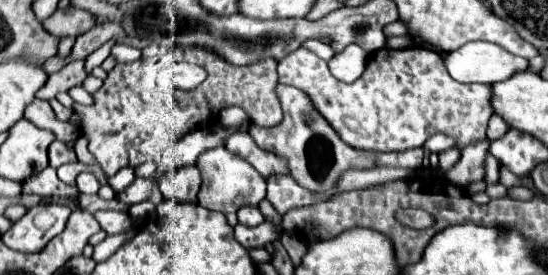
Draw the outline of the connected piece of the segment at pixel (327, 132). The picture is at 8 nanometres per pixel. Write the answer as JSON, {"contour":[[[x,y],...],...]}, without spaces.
{"contour":[[[277,85],[275,93],[279,97],[279,103],[283,107],[283,121],[275,129],[251,129],[253,139],[259,147],[279,153],[289,161],[291,177],[311,191],[323,191],[331,189],[339,175],[343,175],[347,169],[367,169],[369,161],[375,161],[375,153],[359,151],[349,147],[341,137],[331,129],[331,125],[323,119],[323,115],[313,107],[311,99],[305,91],[291,87],[291,85]]]}

